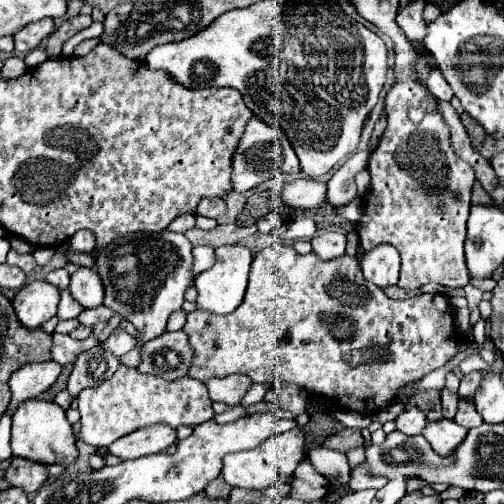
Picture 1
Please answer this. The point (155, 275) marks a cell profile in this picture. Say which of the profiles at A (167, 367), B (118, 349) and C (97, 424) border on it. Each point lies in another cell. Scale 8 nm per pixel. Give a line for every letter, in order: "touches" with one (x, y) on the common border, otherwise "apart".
A: touches (145, 344)
B: touches (130, 350)
C: touches (128, 366)

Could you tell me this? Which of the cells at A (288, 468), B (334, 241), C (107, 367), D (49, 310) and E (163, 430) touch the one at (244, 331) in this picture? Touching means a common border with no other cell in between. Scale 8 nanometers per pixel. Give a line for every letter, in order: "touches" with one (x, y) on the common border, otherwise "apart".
A: apart
B: touches (326, 259)
C: apart
D: apart
E: apart

